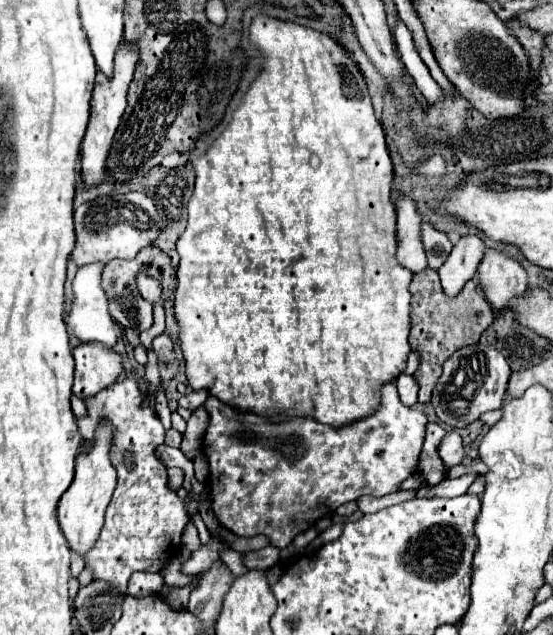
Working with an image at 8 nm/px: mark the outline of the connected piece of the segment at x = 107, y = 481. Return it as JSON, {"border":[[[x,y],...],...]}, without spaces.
{"border":[[[101,419],[95,427],[93,439],[89,441],[89,447],[79,449],[79,455],[75,459],[75,479],[59,501],[57,509],[59,525],[65,533],[69,547],[79,555],[85,555],[89,551],[89,545],[93,545],[99,539],[103,527],[103,515],[117,485],[117,471],[109,459],[111,445],[113,445],[113,425],[107,419]]]}

